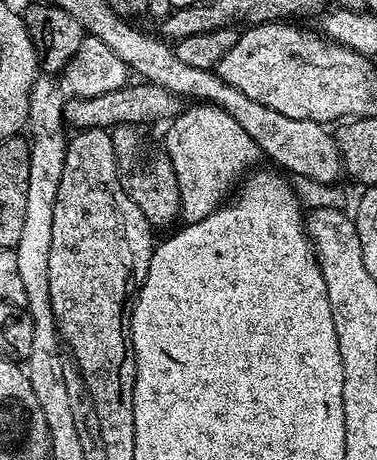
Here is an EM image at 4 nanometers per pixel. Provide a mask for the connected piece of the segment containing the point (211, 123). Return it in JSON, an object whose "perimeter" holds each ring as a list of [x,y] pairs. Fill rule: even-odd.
{"perimeter":[[[208,103],[190,105],[190,109],[182,108],[180,113],[168,122],[169,130],[165,133],[163,144],[178,177],[181,196],[180,220],[185,223],[203,219],[226,204],[238,182],[254,168],[252,165],[263,157],[254,139],[243,131],[243,127],[227,111]]]}

